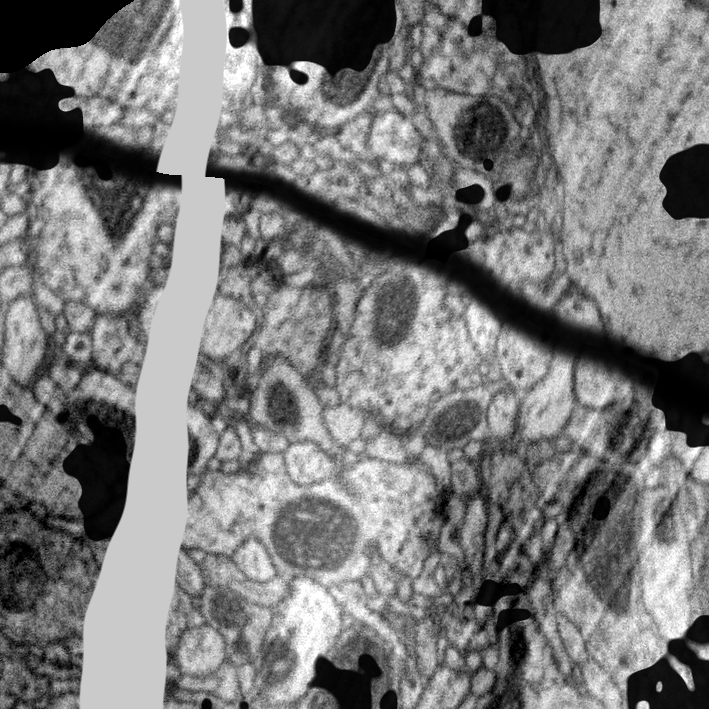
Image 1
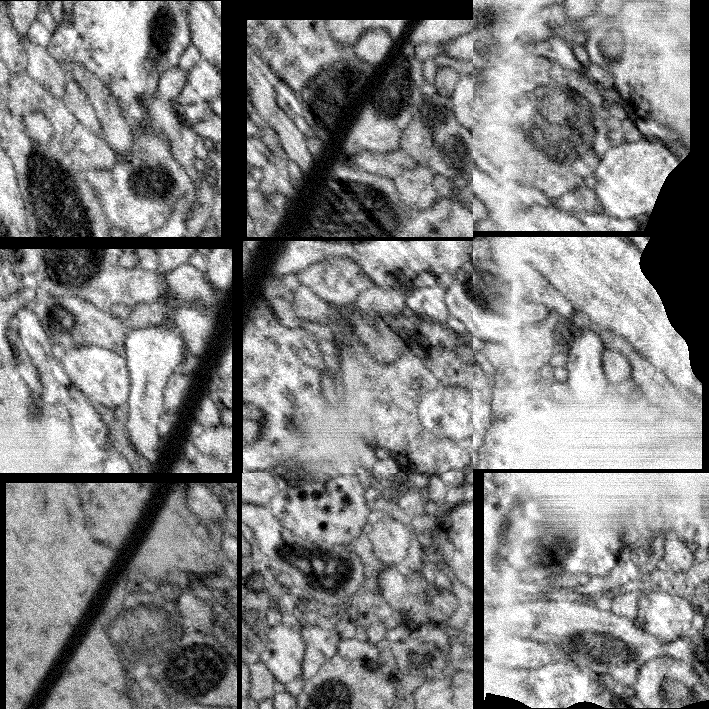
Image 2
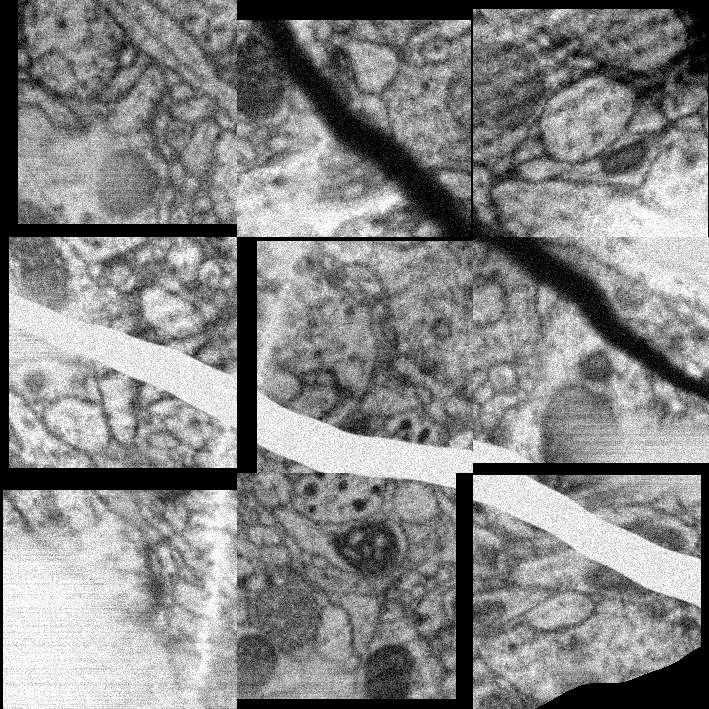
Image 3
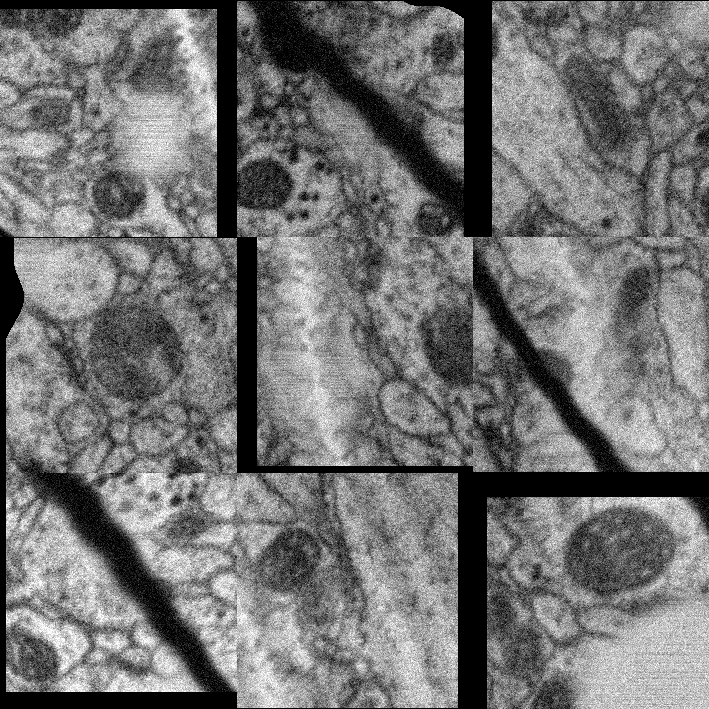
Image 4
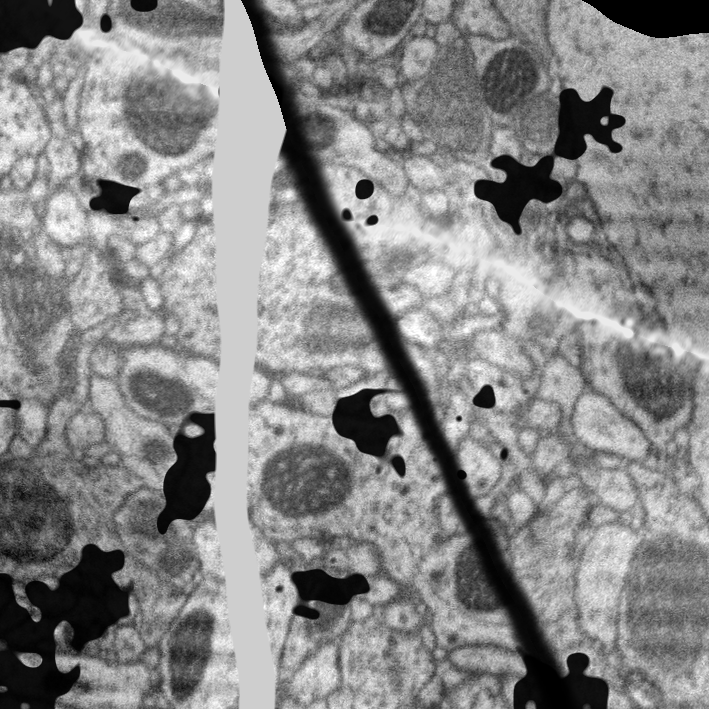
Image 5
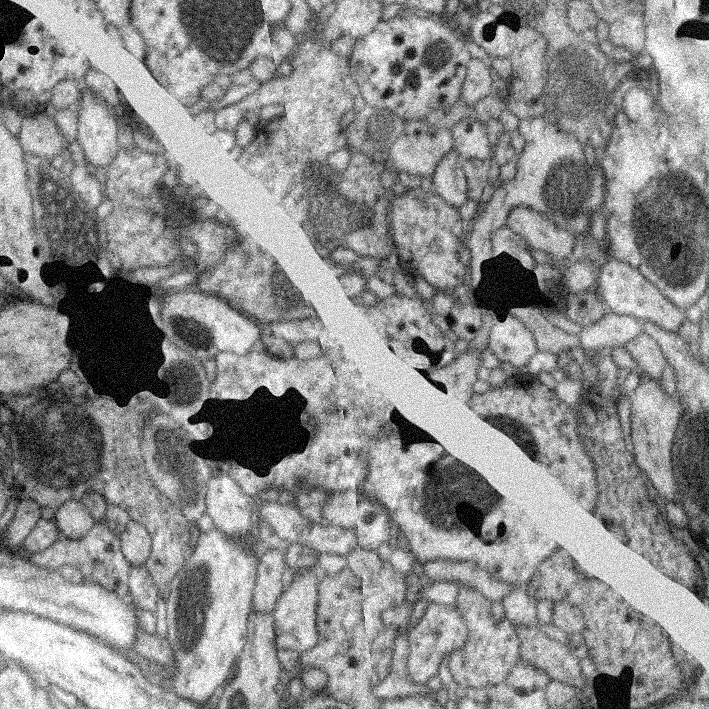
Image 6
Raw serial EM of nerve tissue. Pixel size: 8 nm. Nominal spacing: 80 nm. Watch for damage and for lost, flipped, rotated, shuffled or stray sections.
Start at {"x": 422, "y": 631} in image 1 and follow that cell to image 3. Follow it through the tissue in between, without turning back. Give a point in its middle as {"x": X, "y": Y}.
{"x": 195, "y": 153}

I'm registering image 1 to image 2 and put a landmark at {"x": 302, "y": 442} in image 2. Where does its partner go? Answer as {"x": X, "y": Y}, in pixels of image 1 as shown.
{"x": 399, "y": 280}

